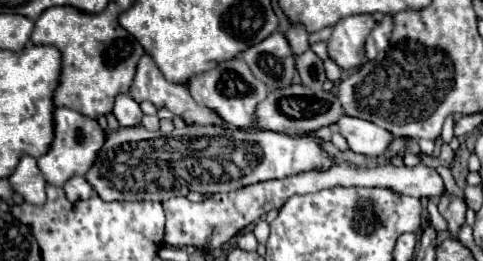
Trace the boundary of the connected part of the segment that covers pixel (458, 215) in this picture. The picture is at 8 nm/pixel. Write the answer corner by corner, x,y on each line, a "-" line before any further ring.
446,193
440,203
438,203
438,211
444,217
448,226
448,233
452,239
458,239
460,227
465,223
467,205
464,201
452,197
450,193

